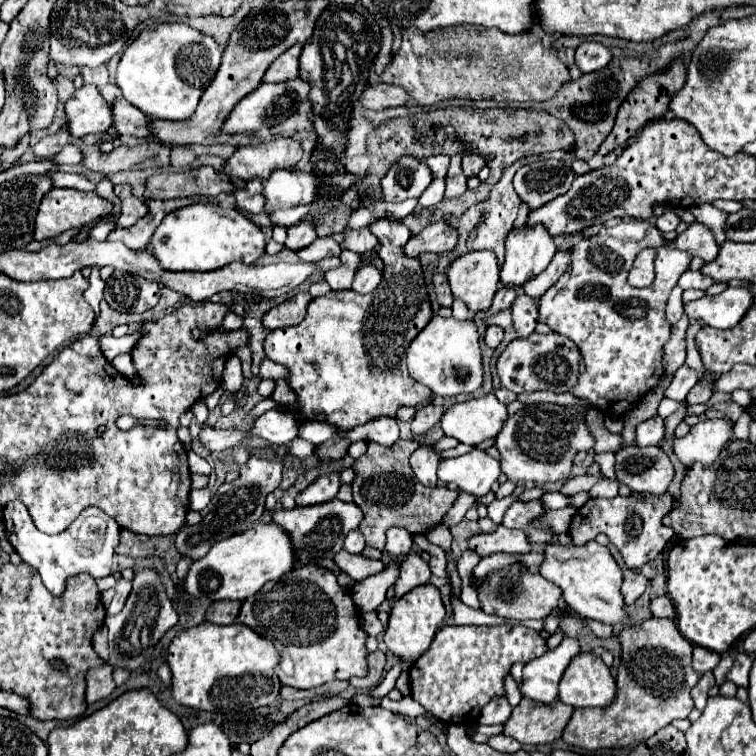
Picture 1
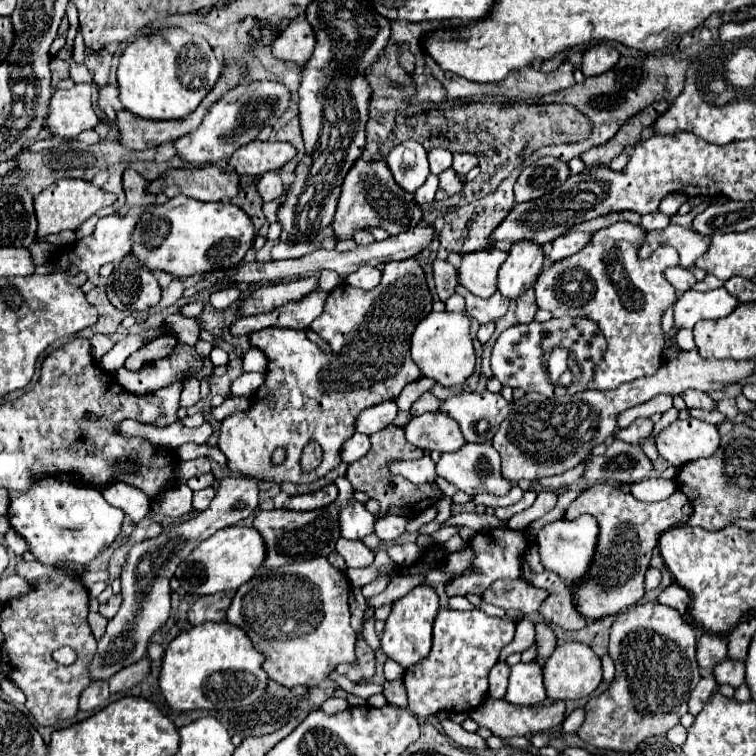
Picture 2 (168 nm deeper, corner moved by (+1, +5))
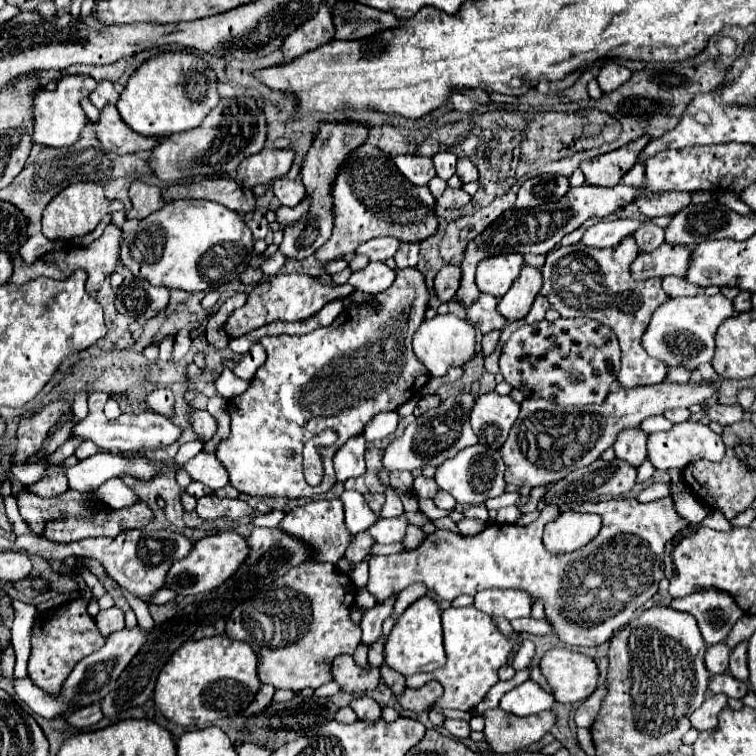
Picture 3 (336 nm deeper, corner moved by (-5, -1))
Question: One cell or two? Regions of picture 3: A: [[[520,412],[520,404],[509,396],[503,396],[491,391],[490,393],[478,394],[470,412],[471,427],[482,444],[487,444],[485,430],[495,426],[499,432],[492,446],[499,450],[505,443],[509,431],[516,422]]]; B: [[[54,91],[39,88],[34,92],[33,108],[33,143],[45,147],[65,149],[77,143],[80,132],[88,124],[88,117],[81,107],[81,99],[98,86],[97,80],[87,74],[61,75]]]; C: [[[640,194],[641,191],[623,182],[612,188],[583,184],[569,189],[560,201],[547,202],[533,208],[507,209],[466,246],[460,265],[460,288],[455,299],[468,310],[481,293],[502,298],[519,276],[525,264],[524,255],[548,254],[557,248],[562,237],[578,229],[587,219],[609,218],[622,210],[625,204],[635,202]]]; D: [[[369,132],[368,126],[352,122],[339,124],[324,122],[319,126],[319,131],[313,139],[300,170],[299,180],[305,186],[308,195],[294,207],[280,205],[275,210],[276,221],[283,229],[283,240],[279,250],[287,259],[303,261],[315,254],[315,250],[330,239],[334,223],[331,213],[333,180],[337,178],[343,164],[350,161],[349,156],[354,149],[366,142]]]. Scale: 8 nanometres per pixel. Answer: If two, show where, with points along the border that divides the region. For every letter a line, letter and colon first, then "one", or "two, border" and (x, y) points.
A: one
B: one
C: two, border (523, 255), (507, 252), (484, 258), (476, 266), (474, 274), (474, 282), (481, 292)
D: two, border (308, 195), (310, 200), (308, 210), (292, 225), (286, 226), (283, 229)

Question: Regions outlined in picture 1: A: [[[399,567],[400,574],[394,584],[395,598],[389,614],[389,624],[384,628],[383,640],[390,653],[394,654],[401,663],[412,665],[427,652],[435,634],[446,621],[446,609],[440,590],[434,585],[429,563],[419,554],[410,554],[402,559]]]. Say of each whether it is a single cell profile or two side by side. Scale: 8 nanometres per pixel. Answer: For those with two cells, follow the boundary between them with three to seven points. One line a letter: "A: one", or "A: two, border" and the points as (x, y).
A: two, border (431, 581), (417, 585), (402, 596), (395, 598)

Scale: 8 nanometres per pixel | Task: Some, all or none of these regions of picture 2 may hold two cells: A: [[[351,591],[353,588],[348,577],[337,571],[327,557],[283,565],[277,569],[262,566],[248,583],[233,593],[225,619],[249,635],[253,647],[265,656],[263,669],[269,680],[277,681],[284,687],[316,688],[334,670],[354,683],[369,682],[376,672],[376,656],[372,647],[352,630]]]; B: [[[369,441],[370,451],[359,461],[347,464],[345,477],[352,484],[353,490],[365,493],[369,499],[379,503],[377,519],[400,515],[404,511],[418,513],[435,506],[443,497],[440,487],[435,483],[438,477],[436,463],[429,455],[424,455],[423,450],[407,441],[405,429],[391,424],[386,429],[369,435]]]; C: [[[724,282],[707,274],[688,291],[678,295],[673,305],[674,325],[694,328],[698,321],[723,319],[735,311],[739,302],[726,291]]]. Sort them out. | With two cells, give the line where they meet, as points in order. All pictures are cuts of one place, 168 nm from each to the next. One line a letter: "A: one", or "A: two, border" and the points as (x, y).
A: two, border (358, 637), (354, 648), (355, 660), (351, 663), (341, 663), (336, 667), (337, 669)
B: two, border (424, 455), (412, 459), (392, 459), (387, 467), (394, 475), (415, 484), (434, 483)
C: two, border (722, 286), (705, 291), (696, 291), (690, 288)

